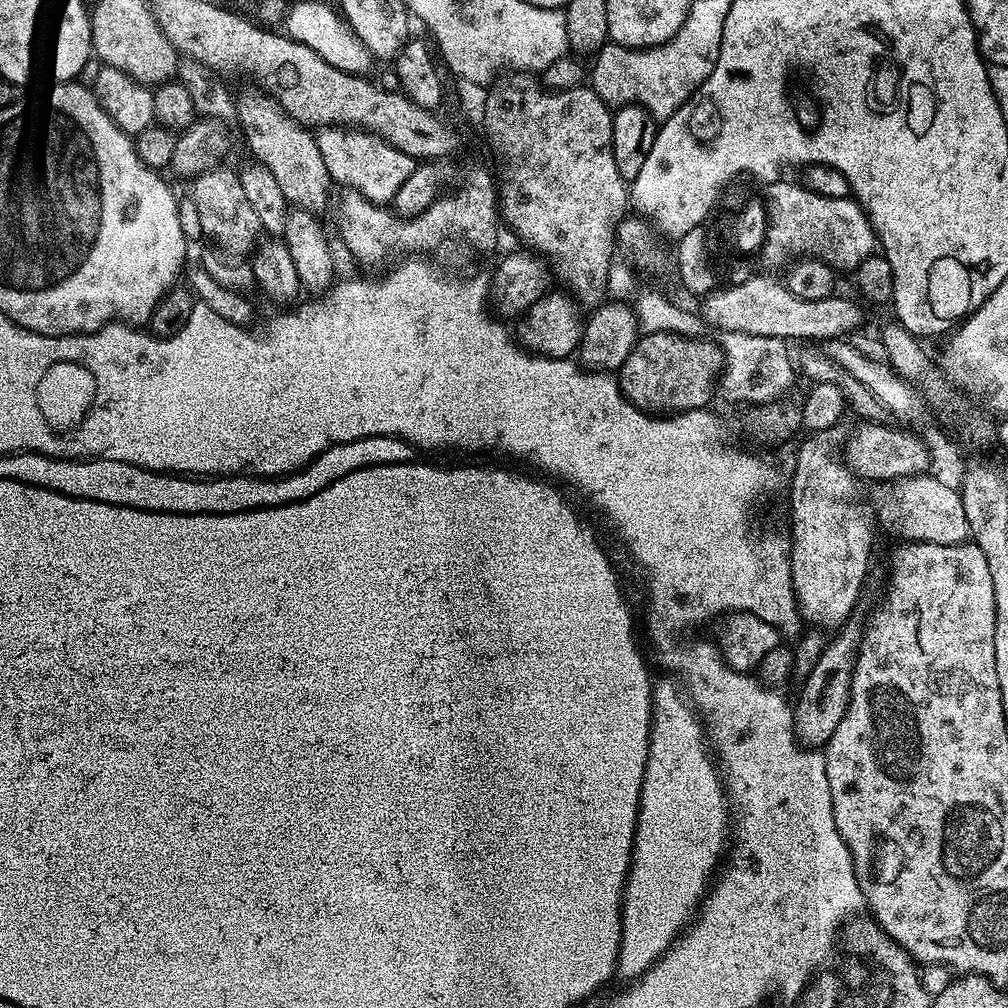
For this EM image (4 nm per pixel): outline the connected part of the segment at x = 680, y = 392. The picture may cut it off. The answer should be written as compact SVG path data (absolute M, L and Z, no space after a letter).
M670 332L641 335L618 371L620 392L633 406L649 414L679 414L707 409L708 403L712 400L712 392L714 396L718 388L718 375L723 364L723 353L713 339L712 341L701 340Z

